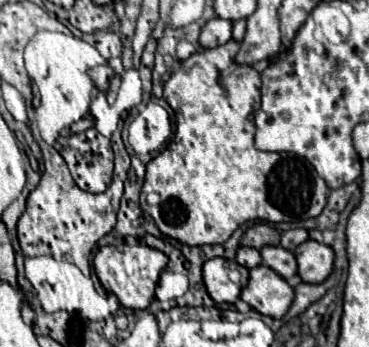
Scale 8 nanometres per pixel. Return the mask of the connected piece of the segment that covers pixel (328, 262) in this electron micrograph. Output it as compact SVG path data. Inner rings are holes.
M308 240L300 244L296 250L298 260L298 274L308 284L320 284L324 282L334 266L334 250L322 242Z

